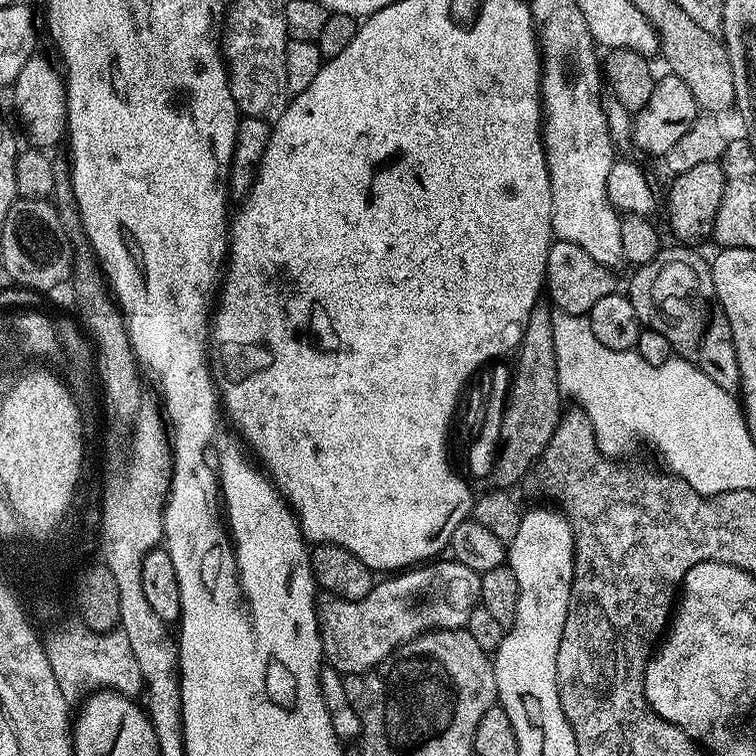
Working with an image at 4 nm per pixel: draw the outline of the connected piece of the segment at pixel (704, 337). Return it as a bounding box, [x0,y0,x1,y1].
[626,246,740,393]

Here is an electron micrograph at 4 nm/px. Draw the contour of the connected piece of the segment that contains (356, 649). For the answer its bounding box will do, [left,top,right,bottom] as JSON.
[316,558,480,674]

